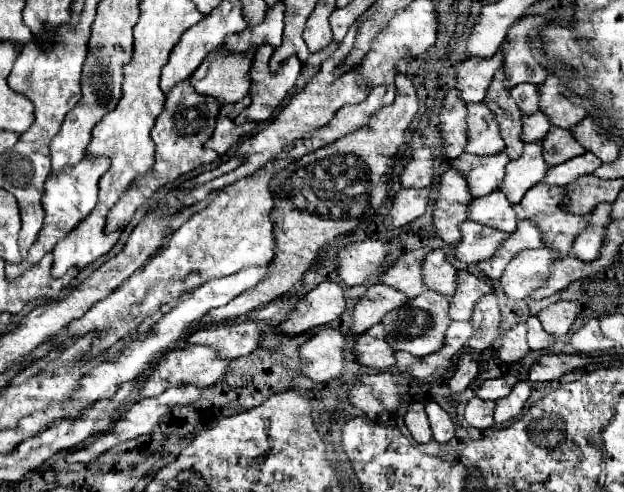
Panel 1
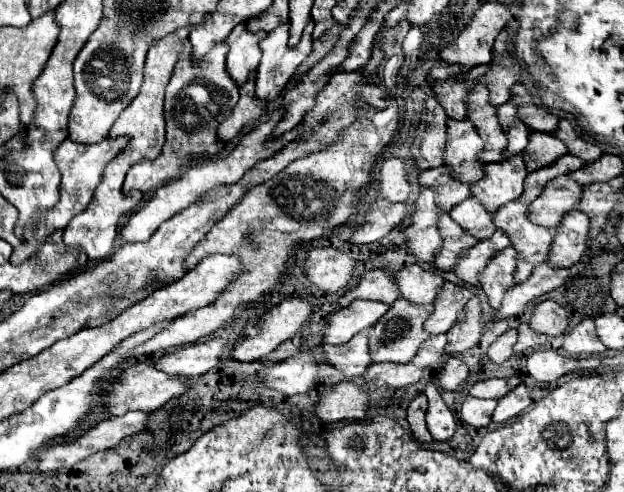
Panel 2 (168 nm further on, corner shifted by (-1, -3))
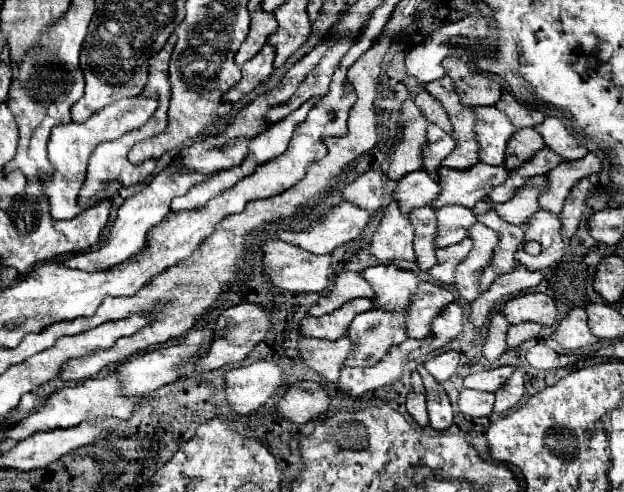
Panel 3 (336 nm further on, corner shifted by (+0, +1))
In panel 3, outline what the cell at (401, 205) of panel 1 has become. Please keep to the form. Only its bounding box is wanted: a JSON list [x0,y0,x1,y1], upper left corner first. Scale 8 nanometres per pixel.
[277,203,369,255]

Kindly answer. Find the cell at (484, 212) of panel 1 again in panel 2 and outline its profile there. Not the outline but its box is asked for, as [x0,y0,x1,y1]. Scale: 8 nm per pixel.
[450,197,496,239]

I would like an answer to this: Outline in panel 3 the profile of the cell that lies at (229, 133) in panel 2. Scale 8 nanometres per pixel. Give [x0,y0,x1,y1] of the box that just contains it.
[239,45,275,89]

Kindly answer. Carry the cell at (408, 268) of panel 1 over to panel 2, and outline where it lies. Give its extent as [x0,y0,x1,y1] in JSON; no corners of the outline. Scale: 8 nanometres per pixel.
[340,269,402,307]

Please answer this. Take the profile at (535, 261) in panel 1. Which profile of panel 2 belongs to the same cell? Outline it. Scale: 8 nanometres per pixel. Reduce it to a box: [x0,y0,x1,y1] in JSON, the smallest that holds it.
[480,247,518,309]

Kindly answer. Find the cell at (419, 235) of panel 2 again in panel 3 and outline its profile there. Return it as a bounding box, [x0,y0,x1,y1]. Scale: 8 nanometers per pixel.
[369,203,415,263]

